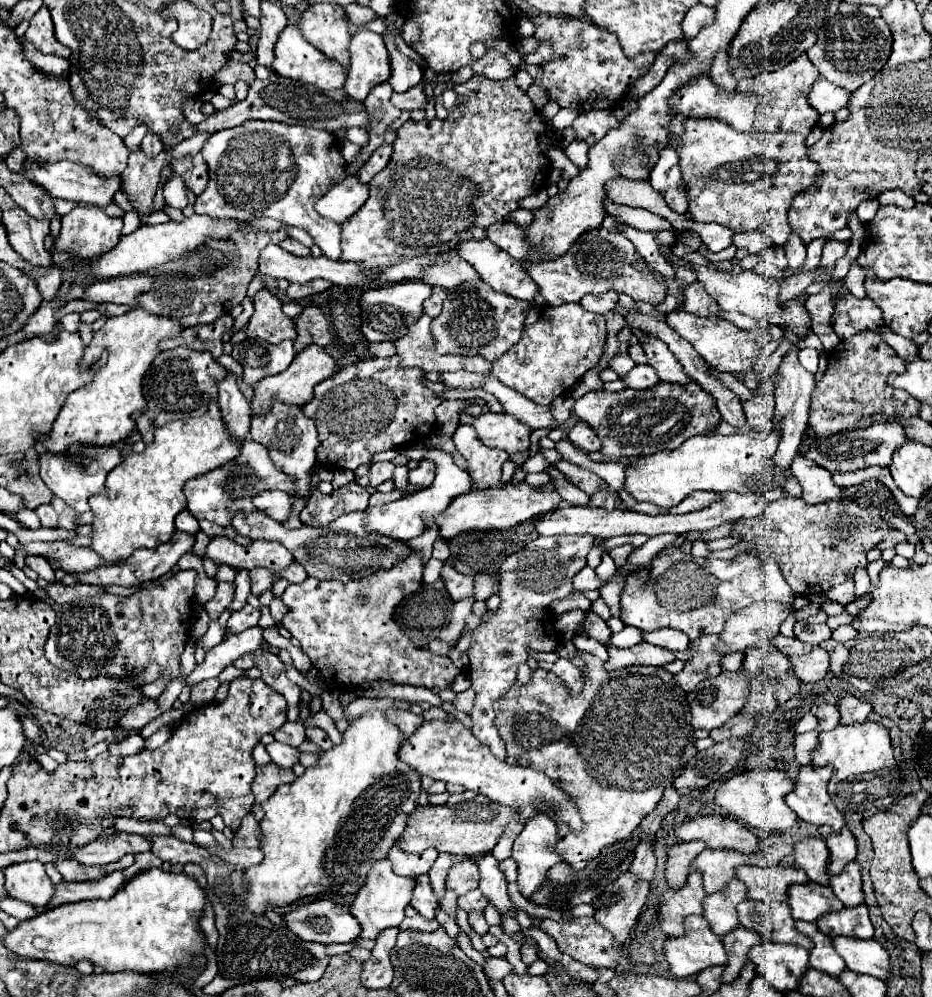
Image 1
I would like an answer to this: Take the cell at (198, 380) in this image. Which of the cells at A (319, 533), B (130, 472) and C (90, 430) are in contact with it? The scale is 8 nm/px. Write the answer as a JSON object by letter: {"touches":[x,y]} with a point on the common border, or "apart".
{"A":"apart","B":{"touches":[188,418]},"C":{"touches":[142,381]}}

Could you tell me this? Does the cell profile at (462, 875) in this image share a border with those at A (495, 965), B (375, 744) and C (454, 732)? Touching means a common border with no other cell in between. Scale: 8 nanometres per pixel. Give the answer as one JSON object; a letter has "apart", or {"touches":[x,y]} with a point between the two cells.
{"A":"apart","B":"apart","C":"apart"}

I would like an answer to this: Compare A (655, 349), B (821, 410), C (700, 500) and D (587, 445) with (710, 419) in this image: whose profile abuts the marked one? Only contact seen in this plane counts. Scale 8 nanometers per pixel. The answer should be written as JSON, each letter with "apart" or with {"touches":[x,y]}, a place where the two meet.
{"A":{"touches":[674,382]},"B":"apart","C":"apart","D":{"touches":[594,430]}}

